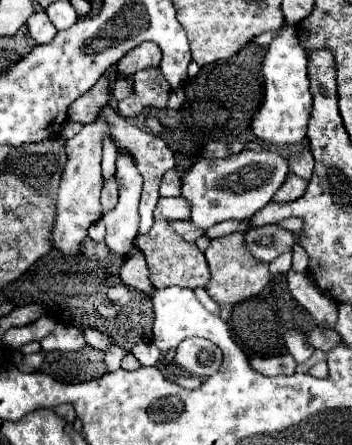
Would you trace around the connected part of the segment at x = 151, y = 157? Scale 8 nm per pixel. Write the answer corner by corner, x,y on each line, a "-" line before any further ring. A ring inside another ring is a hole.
106,106
106,108
100,112
100,118
104,118
104,120
112,126
112,138
116,140
116,148
118,148
118,150
124,150
124,152
130,152
130,154
134,156
136,166
138,166
138,170
140,170
140,174
142,174
142,178
144,178
144,190
142,190
142,200
140,200
140,230
138,230
138,234
144,236
144,234
150,232
150,228
152,228
152,224
154,224
152,212
154,212
154,206
156,206
156,202
158,202
158,198
160,198
160,194
158,194
160,180
162,180
162,176
164,176
170,168
174,168
174,152
166,146
166,142
164,142
162,138
144,132
134,120
118,116
110,106

